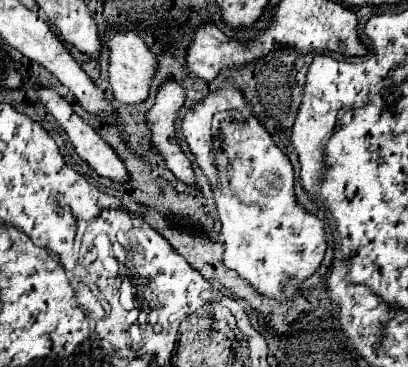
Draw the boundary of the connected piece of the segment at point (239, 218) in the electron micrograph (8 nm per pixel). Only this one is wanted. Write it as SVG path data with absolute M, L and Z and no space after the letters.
M227 78L219 90L195 102L183 116L181 130L213 190L213 200L223 224L221 242L225 266L265 296L275 300L291 298L299 284L319 268L323 254L327 256L329 242L333 246L328 226L325 229L327 247L323 222L307 214L295 200L295 164L275 146L271 134L257 120L251 102L233 78Z

